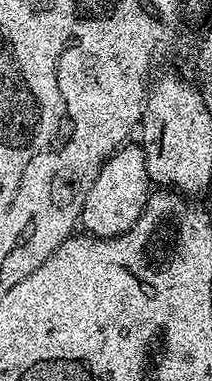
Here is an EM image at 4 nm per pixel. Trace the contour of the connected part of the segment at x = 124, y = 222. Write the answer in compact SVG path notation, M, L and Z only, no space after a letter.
M126 143L110 156L109 161L99 170L95 186L87 190L87 198L79 221L80 227L91 236L107 237L123 234L131 230L135 222L139 222L139 214L143 214L150 195L151 181L147 174L147 158L136 143Z

